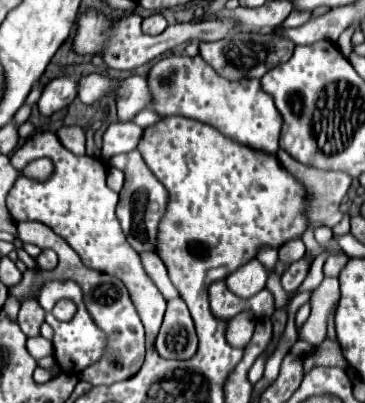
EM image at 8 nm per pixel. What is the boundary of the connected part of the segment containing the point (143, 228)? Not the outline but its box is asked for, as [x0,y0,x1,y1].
[110,151,168,253]

